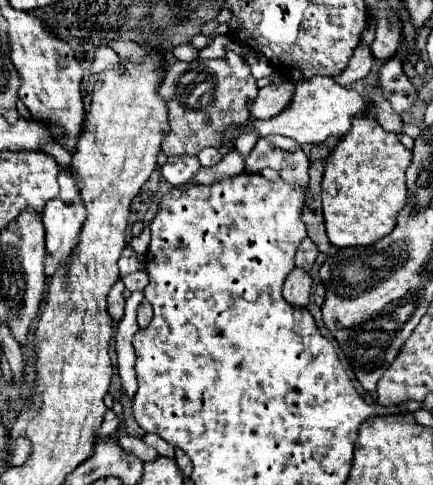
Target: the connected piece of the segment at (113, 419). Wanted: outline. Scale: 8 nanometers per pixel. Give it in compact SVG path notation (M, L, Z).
M106 409L106 417L104 417L104 425L102 425L102 429L100 429L100 433L96 433L98 435L98 439L104 439L104 437L108 437L116 427L118 427L118 417L116 417L116 413L112 411L112 409Z

